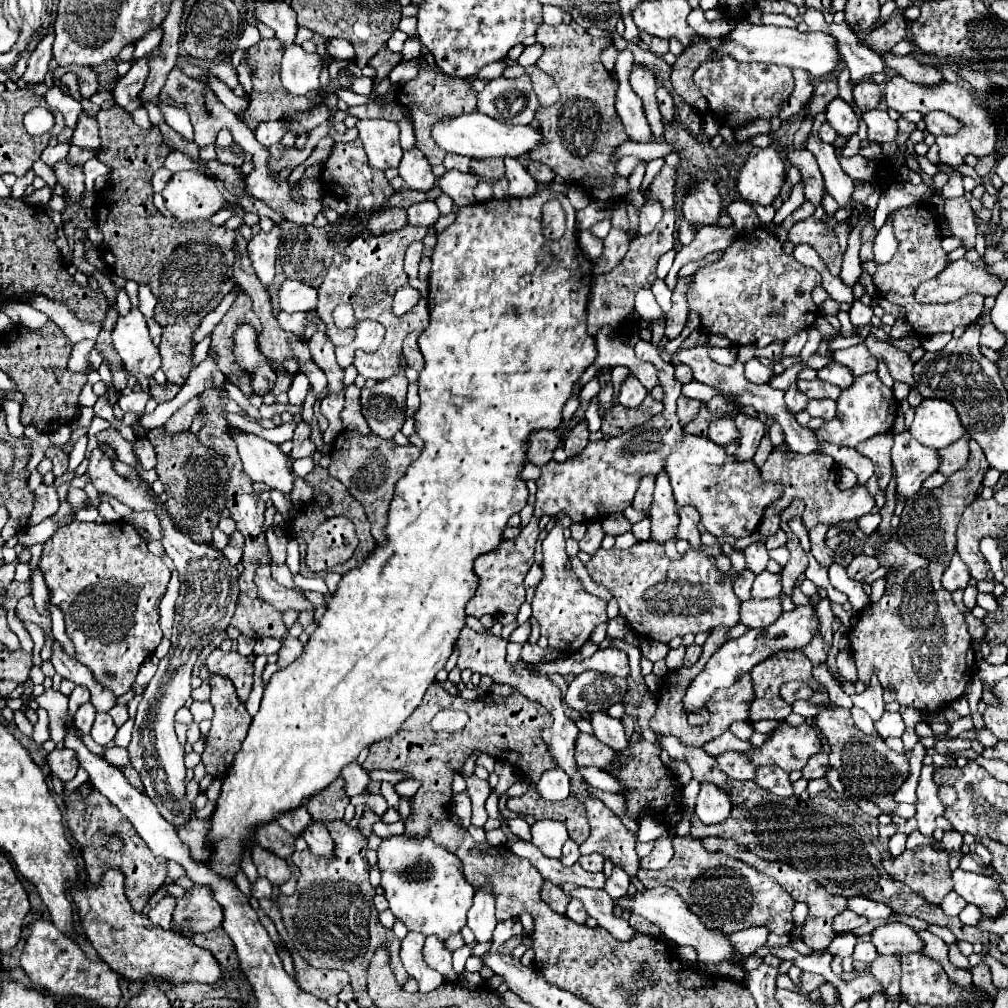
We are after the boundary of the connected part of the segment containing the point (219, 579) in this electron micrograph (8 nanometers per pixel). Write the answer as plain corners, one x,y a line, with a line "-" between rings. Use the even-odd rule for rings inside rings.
165,510
157,512
163,528
161,544
169,558
175,564
175,570
179,572
179,596
175,602
175,624
173,624
173,636
171,636
171,648
167,656
159,662
159,668
151,682
145,688
143,700
139,702
133,738
127,746
131,766
139,772
141,782
145,786
145,794
157,804
161,810
161,816
171,822
173,826
185,824
193,818
193,804
185,800
185,764
183,764
183,748
177,740
175,728
173,728
173,716
175,712
187,702
191,696
191,668
201,652
201,648
215,640
231,622
231,616
235,612
235,602
239,596
239,584
237,576
239,570
235,566
213,566
213,560
221,558
219,550
195,544
191,538
185,538
185,534
179,534
173,528
173,522
165,518

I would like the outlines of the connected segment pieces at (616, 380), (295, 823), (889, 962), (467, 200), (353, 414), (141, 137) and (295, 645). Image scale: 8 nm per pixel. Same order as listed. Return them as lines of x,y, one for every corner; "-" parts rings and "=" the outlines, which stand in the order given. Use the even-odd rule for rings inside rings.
615,366
612,368
611,376
614,388
614,400
617,402
617,397
619,395
619,387
625,381
625,379
632,374
632,371
624,366
=
299,808
299,810
293,810
293,812
287,812
287,814
281,814
277,818
279,826
283,826
289,834
293,834
295,838
299,838
303,834
303,830
313,822
313,818
309,816
309,812
305,808
=
884,955
871,963
854,961
857,970
870,967
872,974
881,982
883,989
887,989
893,979
901,977
901,965
899,955
=
447,170
443,176
437,178
437,186
441,188
443,194
451,196
455,206
467,206
473,204
473,188
479,182
479,176
475,174
465,174
459,170
=
349,384
345,388
345,408
341,412
341,420
343,420
345,430
357,430
361,434
371,434
369,424
365,422
363,412
361,412
359,394
361,394
361,388
357,388
355,384
=
119,106
99,110
97,124
101,128
99,160
115,172
109,184
97,196
97,226
103,232
99,252
111,270
137,284
147,284
157,298
155,320
163,328
161,334
161,370
173,384
183,384
191,370
191,336
199,322
219,306
223,296
235,286
233,282
233,242
235,232
225,226
205,222
177,222
167,218
153,206
151,176
163,166
171,152
161,138
161,130
151,126
143,130
135,126
131,116
=
285,634
285,638
283,638
283,648
281,648
281,652
279,652
277,666
279,666
279,668
289,666
293,660
297,660
297,658
301,656
301,652
303,652
301,642
299,642
297,638
291,638
289,634
-
279,662
281,662
281,664
279,664

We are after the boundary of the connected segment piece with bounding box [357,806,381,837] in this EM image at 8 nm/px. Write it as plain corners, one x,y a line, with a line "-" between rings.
365,806
365,812
363,812
363,816
361,816
361,820
359,820
359,826
357,826
357,830
359,830
364,836
369,836
372,833
373,823
380,821
381,818
375,814
368,806

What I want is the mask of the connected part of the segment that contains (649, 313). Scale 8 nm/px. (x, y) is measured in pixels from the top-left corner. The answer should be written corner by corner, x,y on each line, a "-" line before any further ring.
649,288
639,290
635,296
635,312
639,314
639,318
647,320
649,324
653,324
653,320
659,320
663,316
661,306
655,302
655,296

